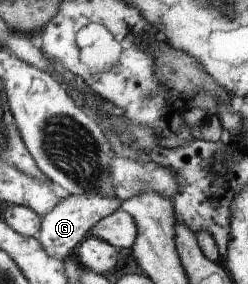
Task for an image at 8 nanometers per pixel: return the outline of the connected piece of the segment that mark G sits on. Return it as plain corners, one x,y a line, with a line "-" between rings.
69,194
60,199
58,205
49,214
42,217
37,240
45,248
47,255
59,260
65,260
75,254
76,247
89,235
93,225
104,217
121,209
122,200
115,196
75,195

